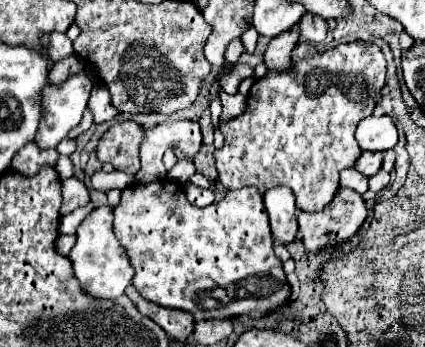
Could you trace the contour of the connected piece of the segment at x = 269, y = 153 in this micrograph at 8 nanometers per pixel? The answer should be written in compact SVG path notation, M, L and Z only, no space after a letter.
M302 41L294 47L292 51L292 67L288 71L268 71L262 79L256 79L250 93L248 93L248 103L246 103L246 109L242 115L230 119L230 121L222 121L218 125L218 129L222 131L224 135L224 147L222 149L216 149L214 157L216 157L216 169L218 169L218 175L220 175L220 183L226 187L226 189L242 189L246 185L254 185L258 187L260 193L266 193L268 189L272 187L278 187L278 185L286 185L294 191L296 195L296 205L298 209L302 211L322 211L334 197L334 193L338 191L338 173L342 169L348 169L356 163L356 159L360 157L360 147L358 147L358 141L354 137L354 131L356 131L356 125L372 115L372 109L376 107L378 99L380 99L380 89L384 87L384 79L386 79L386 59L382 55L382 51L378 49L378 45L374 43L364 43L364 41L352 41L352 43L342 43L342 45L336 45L328 51L318 51L314 45L310 45L308 41Z

